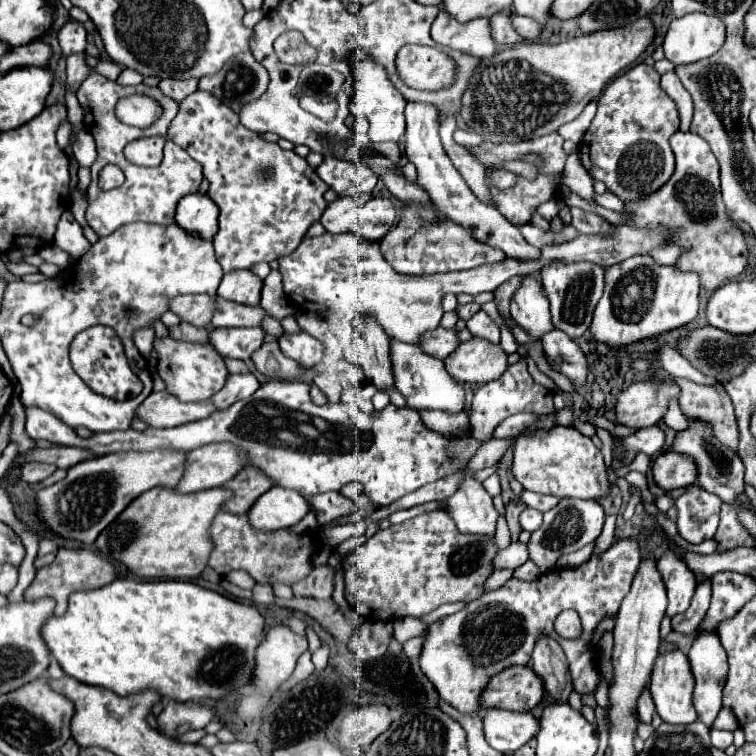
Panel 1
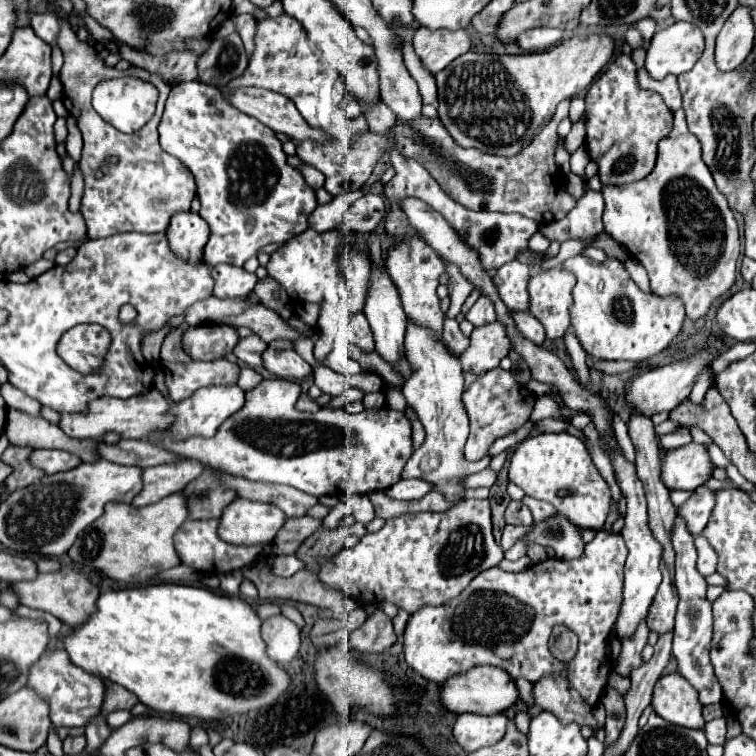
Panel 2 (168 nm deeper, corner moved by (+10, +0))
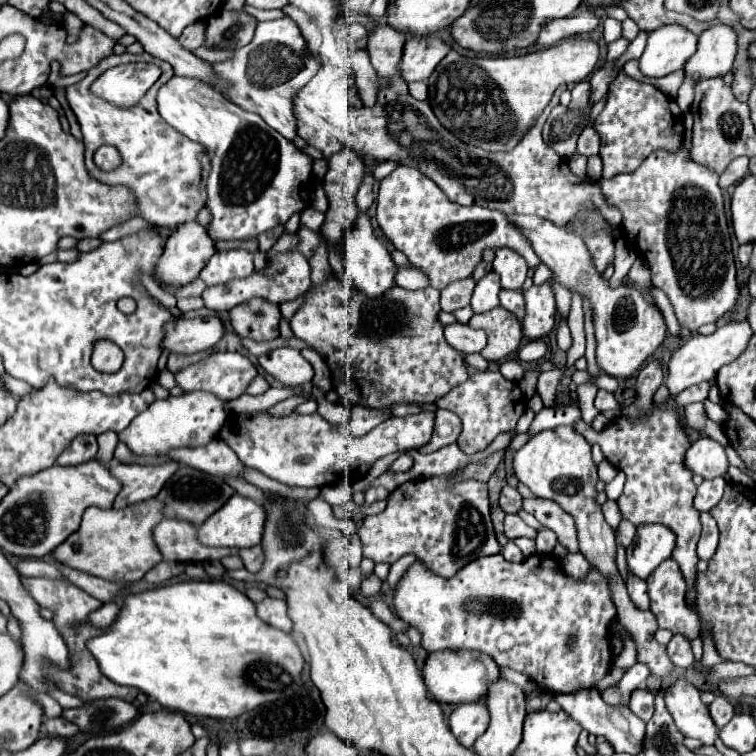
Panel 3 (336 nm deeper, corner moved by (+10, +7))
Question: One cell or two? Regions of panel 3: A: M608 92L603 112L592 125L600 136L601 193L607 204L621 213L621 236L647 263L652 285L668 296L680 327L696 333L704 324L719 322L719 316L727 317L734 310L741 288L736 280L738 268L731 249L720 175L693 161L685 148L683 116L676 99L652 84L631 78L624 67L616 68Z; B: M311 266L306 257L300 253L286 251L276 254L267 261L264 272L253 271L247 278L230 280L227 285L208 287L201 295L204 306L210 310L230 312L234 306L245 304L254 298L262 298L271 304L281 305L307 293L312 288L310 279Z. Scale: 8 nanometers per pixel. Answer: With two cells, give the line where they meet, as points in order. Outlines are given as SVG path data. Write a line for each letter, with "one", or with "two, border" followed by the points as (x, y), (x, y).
A: two, border (683, 139), (675, 151), (668, 151), (664, 147), (655, 149), (631, 172), (602, 177)
B: one

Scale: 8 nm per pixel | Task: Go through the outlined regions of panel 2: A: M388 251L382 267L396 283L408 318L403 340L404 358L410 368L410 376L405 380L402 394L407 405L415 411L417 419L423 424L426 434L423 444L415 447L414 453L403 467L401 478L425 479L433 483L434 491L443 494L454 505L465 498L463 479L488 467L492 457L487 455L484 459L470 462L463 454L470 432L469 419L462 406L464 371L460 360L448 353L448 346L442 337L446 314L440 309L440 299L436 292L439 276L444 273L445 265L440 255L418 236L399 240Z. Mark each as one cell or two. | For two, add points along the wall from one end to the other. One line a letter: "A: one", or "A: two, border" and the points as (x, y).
A: two, border (408, 320), (410, 319), (417, 326), (428, 329), (434, 338), (447, 349)

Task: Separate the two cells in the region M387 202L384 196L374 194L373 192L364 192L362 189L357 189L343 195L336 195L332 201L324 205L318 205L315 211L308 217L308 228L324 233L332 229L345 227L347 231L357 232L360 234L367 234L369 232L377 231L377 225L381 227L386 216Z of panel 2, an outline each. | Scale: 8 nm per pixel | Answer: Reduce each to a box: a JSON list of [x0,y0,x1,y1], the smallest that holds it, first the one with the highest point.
[[308,189,364,233],[344,192,387,234]]

